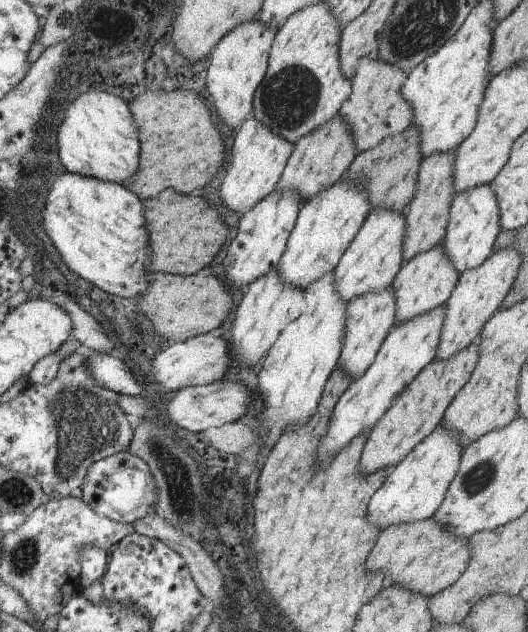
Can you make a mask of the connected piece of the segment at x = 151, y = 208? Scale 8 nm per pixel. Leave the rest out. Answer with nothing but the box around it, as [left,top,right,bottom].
[143,190,234,276]

